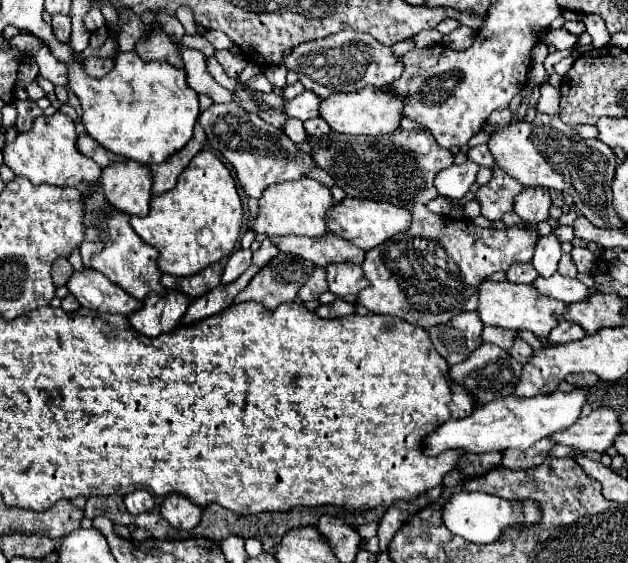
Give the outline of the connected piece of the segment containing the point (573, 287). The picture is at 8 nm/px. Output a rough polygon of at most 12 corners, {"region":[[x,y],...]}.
{"region":[[559,272],[537,278],[541,294],[571,302],[587,302],[589,288],[577,278]]}

